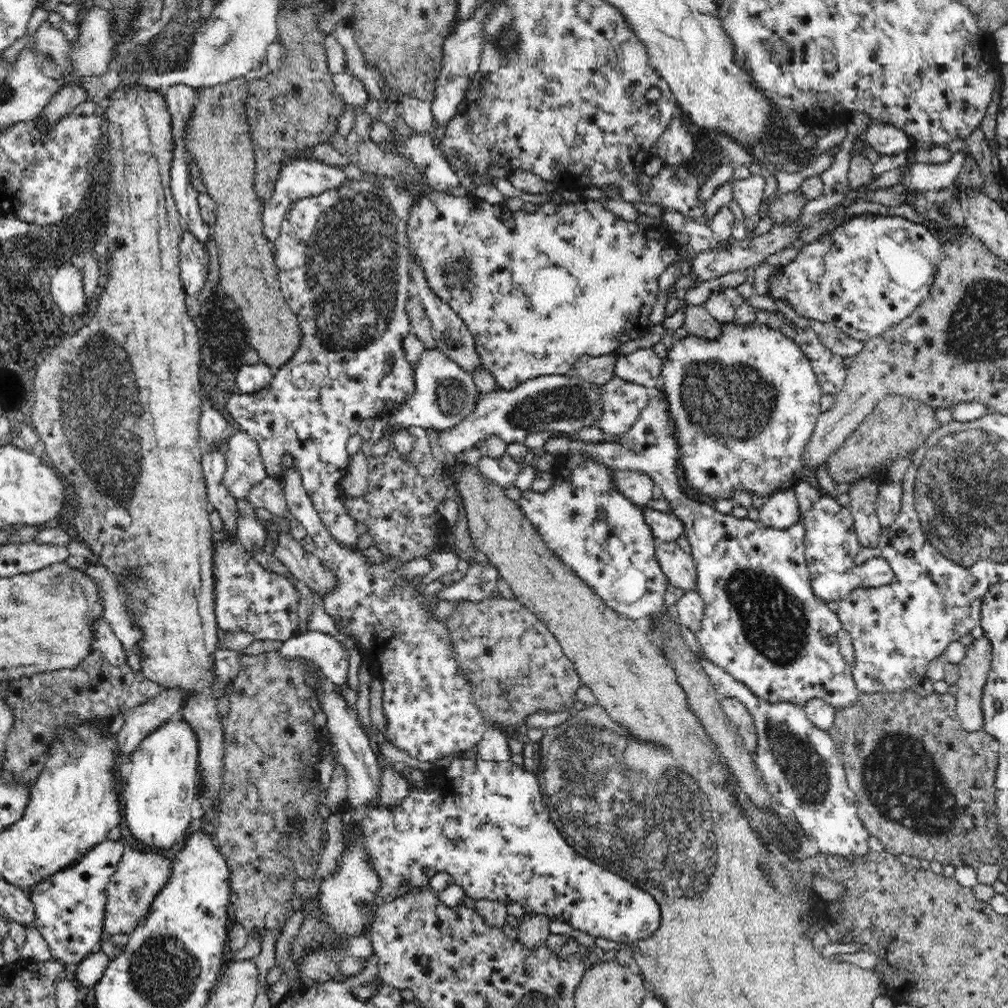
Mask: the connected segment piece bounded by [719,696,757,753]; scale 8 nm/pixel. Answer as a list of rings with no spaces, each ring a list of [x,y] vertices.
[[[720,696],[719,704],[730,722],[736,726],[745,748],[753,753],[757,748],[757,730],[748,708],[739,699],[723,696]]]

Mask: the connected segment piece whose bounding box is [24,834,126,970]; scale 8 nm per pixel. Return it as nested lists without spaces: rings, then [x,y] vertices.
[[[111,834],[98,844],[92,844],[80,858],[64,869],[38,877],[24,888],[34,907],[32,925],[44,937],[53,960],[63,963],[69,970],[98,950],[105,935],[107,884],[116,872],[125,848],[126,840]]]

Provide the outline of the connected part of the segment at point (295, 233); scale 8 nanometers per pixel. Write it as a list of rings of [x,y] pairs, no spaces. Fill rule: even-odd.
[[[368,176],[366,178],[369,181],[352,181],[352,186],[348,190],[298,197],[296,201],[290,203],[286,210],[284,210],[279,238],[272,243],[273,255],[278,267],[279,283],[285,302],[294,311],[299,320],[299,326],[301,327],[300,344],[296,352],[293,352],[292,356],[283,365],[276,368],[272,384],[268,388],[253,392],[252,394],[244,392],[242,394],[234,393],[234,396],[230,396],[230,400],[226,404],[231,416],[240,424],[241,430],[249,432],[250,436],[260,443],[261,453],[266,461],[269,476],[276,478],[278,472],[280,472],[280,456],[282,454],[290,451],[295,456],[297,467],[303,476],[305,489],[308,491],[310,500],[313,502],[314,508],[320,517],[320,522],[324,523],[324,528],[328,531],[330,540],[336,543],[336,547],[348,547],[356,551],[360,550],[358,546],[359,536],[354,531],[357,522],[353,521],[350,516],[344,515],[342,499],[340,499],[340,492],[338,491],[338,483],[341,482],[350,464],[350,454],[347,452],[348,438],[358,435],[358,428],[360,428],[362,420],[372,417],[376,419],[388,415],[386,410],[390,410],[390,408],[394,412],[396,408],[408,400],[410,395],[414,394],[416,388],[415,365],[410,364],[403,345],[403,340],[411,332],[411,319],[407,313],[407,303],[412,296],[418,296],[418,288],[412,282],[409,273],[410,251],[406,227],[408,208],[413,206],[416,199],[410,192],[394,188],[390,179],[379,180],[378,178]],[[373,181],[382,183],[385,189],[383,191],[376,191],[373,187]]]

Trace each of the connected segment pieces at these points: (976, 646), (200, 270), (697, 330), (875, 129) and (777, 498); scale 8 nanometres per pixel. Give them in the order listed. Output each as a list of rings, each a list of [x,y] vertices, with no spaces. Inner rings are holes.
[[[985,635],[967,641],[968,656],[959,666],[955,714],[962,728],[974,732],[983,728],[982,700],[993,660],[992,641]]]
[[[185,232],[179,242],[179,271],[188,297],[196,295],[208,276],[208,253],[202,243]]]
[[[680,301],[680,308],[684,307],[683,327],[687,336],[700,341],[715,341],[722,336],[722,325],[712,317],[704,305],[684,305],[684,301]]]
[[[871,123],[865,130],[866,142],[882,156],[895,156],[909,147],[909,135],[892,125]]]
[[[792,488],[773,491],[758,510],[758,521],[770,528],[785,529],[798,522],[798,503]]]

